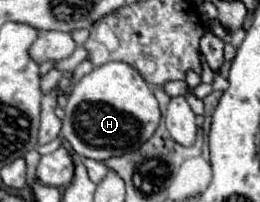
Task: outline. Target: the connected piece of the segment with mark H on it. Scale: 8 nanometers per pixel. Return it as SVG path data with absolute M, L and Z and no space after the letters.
M107 62L85 74L75 84L63 110L65 118L57 140L61 144L69 142L71 148L83 158L101 162L139 148L139 144L153 136L161 120L159 104L147 82L125 62Z

